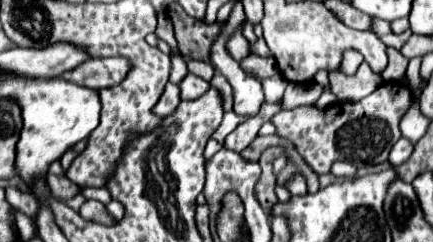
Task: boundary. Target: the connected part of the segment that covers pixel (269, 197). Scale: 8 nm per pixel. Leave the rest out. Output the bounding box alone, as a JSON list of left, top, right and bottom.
[257,148,285,210]

